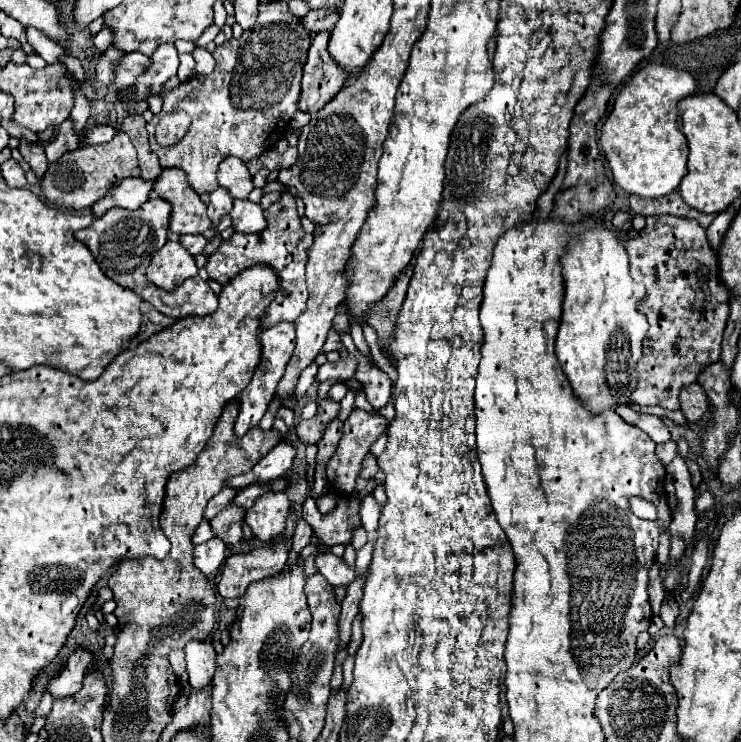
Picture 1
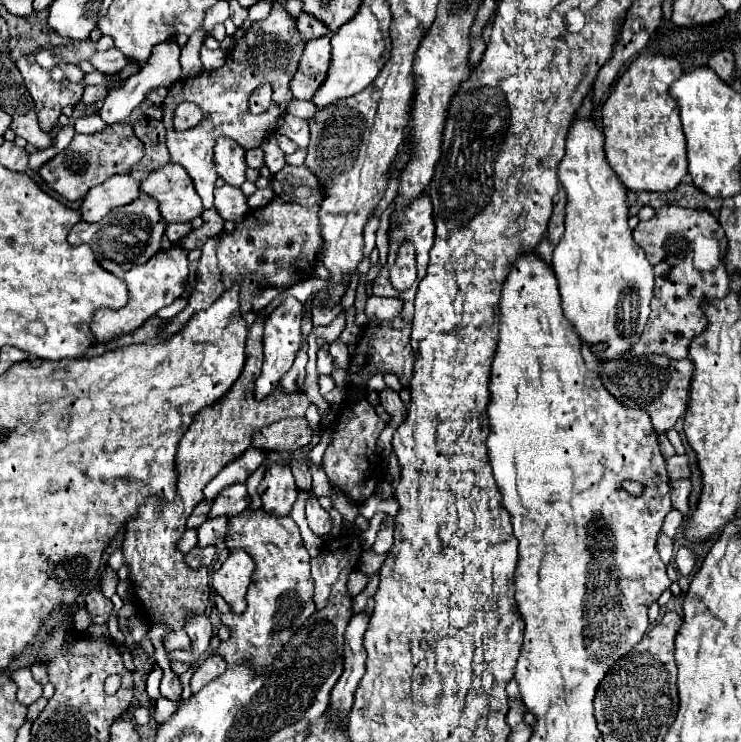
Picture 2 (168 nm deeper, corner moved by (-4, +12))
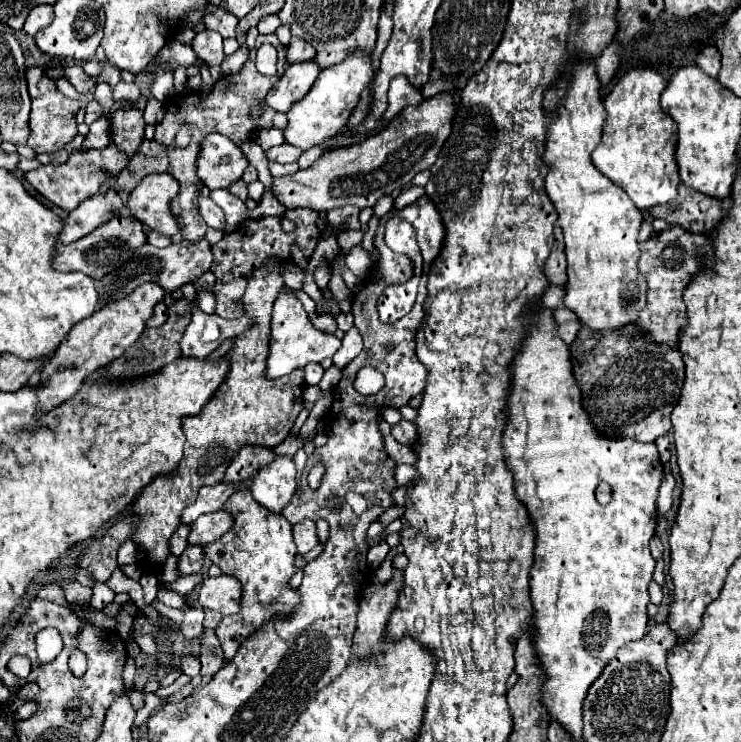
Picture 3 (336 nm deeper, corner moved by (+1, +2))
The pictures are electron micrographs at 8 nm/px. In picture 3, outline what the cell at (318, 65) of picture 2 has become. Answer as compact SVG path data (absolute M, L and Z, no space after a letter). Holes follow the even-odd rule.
M314 60L290 64L280 78L280 82L274 84L274 88L266 96L266 104L276 112L288 112L288 108L298 102L308 90L312 88L316 76L318 76L318 64Z

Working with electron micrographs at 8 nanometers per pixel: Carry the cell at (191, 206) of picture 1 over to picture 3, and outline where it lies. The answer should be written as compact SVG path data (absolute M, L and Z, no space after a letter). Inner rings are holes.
M168 172L150 174L130 192L128 210L136 220L148 224L148 228L174 236L180 232L180 226L170 212L170 200L176 192L178 182Z

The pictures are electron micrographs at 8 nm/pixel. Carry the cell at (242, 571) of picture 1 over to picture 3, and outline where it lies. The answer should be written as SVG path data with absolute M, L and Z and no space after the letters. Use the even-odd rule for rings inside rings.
M234 576L206 578L200 586L200 606L202 610L216 610L220 614L236 614L240 610L242 584Z

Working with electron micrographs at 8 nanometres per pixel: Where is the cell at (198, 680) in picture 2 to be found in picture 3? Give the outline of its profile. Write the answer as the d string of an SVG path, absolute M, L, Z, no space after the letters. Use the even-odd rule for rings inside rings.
M204 630L200 636L200 662L202 662L202 676L212 676L224 666L222 646L214 634L214 630Z

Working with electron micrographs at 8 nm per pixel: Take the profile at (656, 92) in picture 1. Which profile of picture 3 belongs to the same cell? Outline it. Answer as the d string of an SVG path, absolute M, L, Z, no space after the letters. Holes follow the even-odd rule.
M634 68L626 72L604 100L608 118L602 140L592 152L594 166L618 184L640 210L670 202L676 198L680 186L678 164L674 160L676 122L660 108L664 88L666 80L656 70Z

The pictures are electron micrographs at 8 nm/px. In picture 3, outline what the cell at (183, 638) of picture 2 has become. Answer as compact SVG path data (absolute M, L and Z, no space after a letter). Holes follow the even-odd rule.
M186 656L186 658L182 658L182 672L186 674L186 676L198 676L200 674L200 662L198 662L198 658L196 656Z

